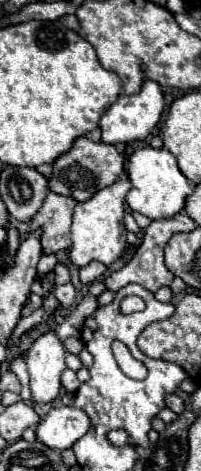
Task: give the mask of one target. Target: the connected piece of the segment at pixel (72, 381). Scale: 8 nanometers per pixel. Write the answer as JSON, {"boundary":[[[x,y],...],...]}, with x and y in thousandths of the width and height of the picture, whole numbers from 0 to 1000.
{"boundary":[[[323,786],[323,790],[303,794],[303,815],[313,815],[313,824],[323,824],[333,832],[373,832],[403,811],[393,811],[393,803],[373,798],[363,786]]]}

